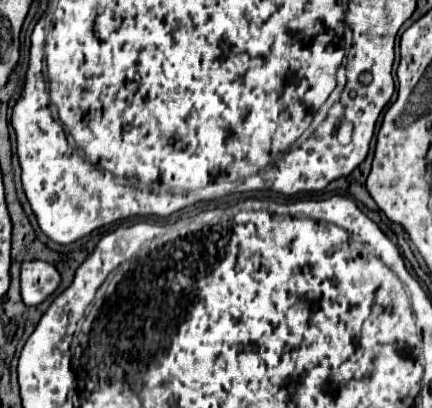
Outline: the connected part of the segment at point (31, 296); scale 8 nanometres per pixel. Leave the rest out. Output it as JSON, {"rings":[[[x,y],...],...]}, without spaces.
{"rings":[[[22,263],[22,301],[26,305],[40,305],[60,287],[60,281],[62,277],[52,263]]]}

